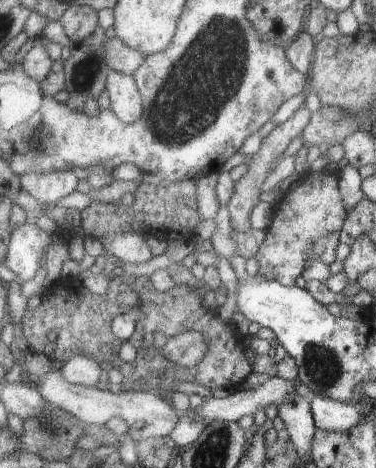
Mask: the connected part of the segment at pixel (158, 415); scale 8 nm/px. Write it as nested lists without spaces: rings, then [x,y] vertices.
[[[60,370],[47,371],[38,377],[38,382],[33,384],[41,395],[53,405],[65,409],[73,417],[87,424],[103,425],[111,417],[121,417],[128,423],[128,433],[136,440],[142,438],[169,436],[174,426],[183,417],[183,411],[174,409],[169,401],[160,395],[149,392],[121,391],[115,395],[109,390],[100,390],[85,385],[71,385],[63,379]]]

